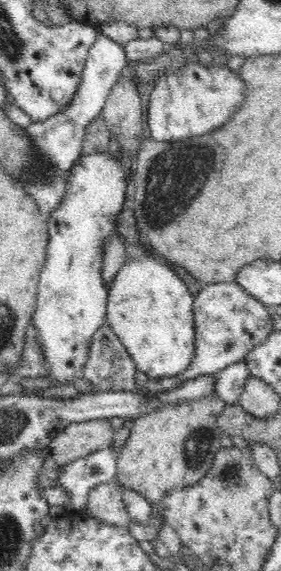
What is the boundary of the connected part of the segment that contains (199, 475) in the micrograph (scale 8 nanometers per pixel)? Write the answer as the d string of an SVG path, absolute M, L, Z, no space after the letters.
M212 390L212 394L200 400L190 400L176 406L168 404L138 417L133 422L121 451L117 452L116 483L123 488L139 492L153 505L154 502L168 496L168 492L172 492L174 488L188 488L200 482L210 471L216 453L222 448L221 439L224 438L224 434L223 429L218 426L217 414L226 407L227 404L224 404L224 401Z

